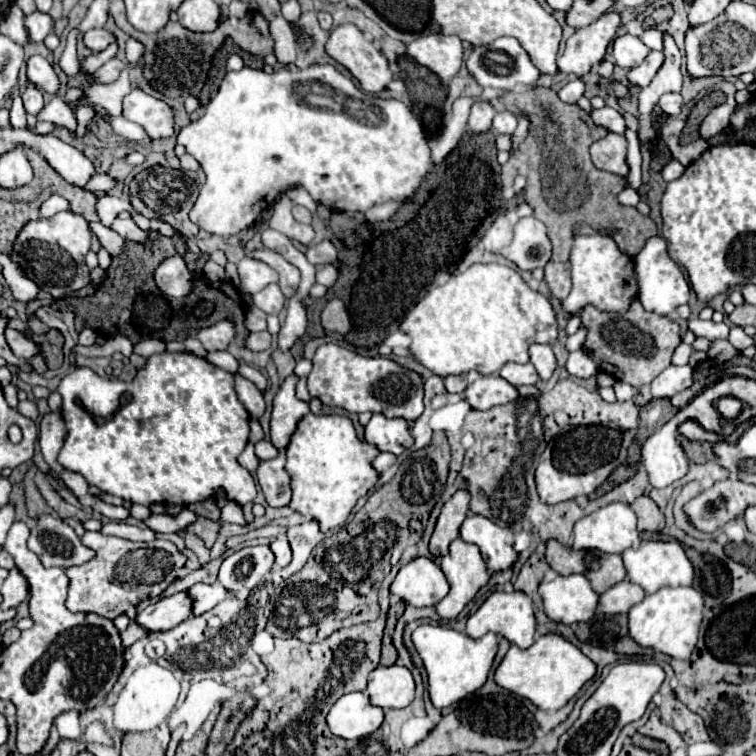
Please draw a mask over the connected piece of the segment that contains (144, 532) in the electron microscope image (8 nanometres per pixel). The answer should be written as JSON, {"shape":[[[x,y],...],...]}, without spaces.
{"shape":[[[105,521],[101,533],[105,535],[117,535],[129,541],[153,541],[155,531],[145,527],[145,525],[131,525],[125,521]]]}

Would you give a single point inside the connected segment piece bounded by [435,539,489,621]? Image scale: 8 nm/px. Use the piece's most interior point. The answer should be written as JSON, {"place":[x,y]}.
{"place":[463,566]}

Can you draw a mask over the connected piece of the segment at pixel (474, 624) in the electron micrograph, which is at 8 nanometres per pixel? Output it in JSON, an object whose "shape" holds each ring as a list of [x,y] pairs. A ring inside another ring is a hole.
{"shape":[[[521,591],[489,595],[487,601],[469,617],[467,635],[473,637],[473,639],[479,639],[489,631],[497,633],[497,635],[503,635],[509,643],[513,643],[513,645],[517,645],[521,649],[531,647],[533,641],[535,641],[535,615],[533,615],[531,599]]]}

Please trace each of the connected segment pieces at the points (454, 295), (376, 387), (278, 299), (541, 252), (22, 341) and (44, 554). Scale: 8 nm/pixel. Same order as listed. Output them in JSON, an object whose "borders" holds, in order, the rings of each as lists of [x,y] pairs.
{"borders":[[[[471,265],[443,287],[429,291],[401,323],[413,337],[411,353],[439,377],[477,371],[493,375],[505,363],[529,363],[529,345],[557,341],[557,317],[551,301],[533,291],[517,269],[507,265]]],[[[325,343],[317,347],[313,357],[313,369],[307,377],[307,389],[313,399],[319,399],[327,407],[345,409],[347,413],[371,411],[371,413],[381,413],[389,419],[401,417],[407,423],[413,423],[423,413],[423,379],[415,371],[405,369],[387,357],[363,357],[357,351],[351,351],[335,343]]],[[[271,283],[267,285],[263,291],[255,293],[253,295],[253,305],[265,313],[273,313],[273,315],[279,315],[279,311],[283,309],[285,305],[285,297],[279,289],[277,283]]],[[[535,217],[521,219],[515,225],[511,245],[503,247],[499,253],[525,271],[545,267],[551,257],[551,243],[545,225]]],[[[7,329],[5,331],[5,337],[7,337],[7,343],[9,343],[11,351],[19,359],[31,359],[31,357],[35,357],[35,355],[41,353],[41,347],[37,343],[33,343],[31,339],[25,339],[25,335],[19,333],[19,331]]],[[[41,515],[37,519],[37,523],[31,527],[27,545],[33,553],[37,553],[45,567],[69,569],[93,559],[93,549],[85,547],[65,521],[51,515]]]]}

